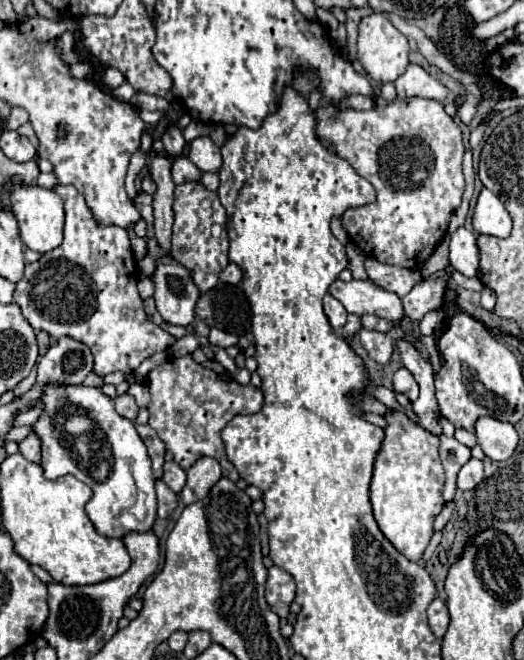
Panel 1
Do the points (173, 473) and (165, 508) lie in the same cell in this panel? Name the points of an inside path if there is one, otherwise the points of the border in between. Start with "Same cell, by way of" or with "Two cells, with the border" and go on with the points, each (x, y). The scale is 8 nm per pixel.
Two cells, with the border (162, 479), (175, 493), (179, 493)

